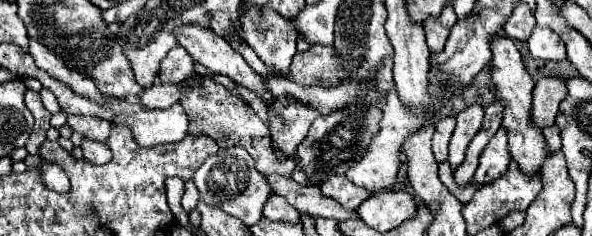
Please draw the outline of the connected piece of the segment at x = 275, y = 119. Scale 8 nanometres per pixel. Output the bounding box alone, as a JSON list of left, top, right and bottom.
[268,97,320,161]

